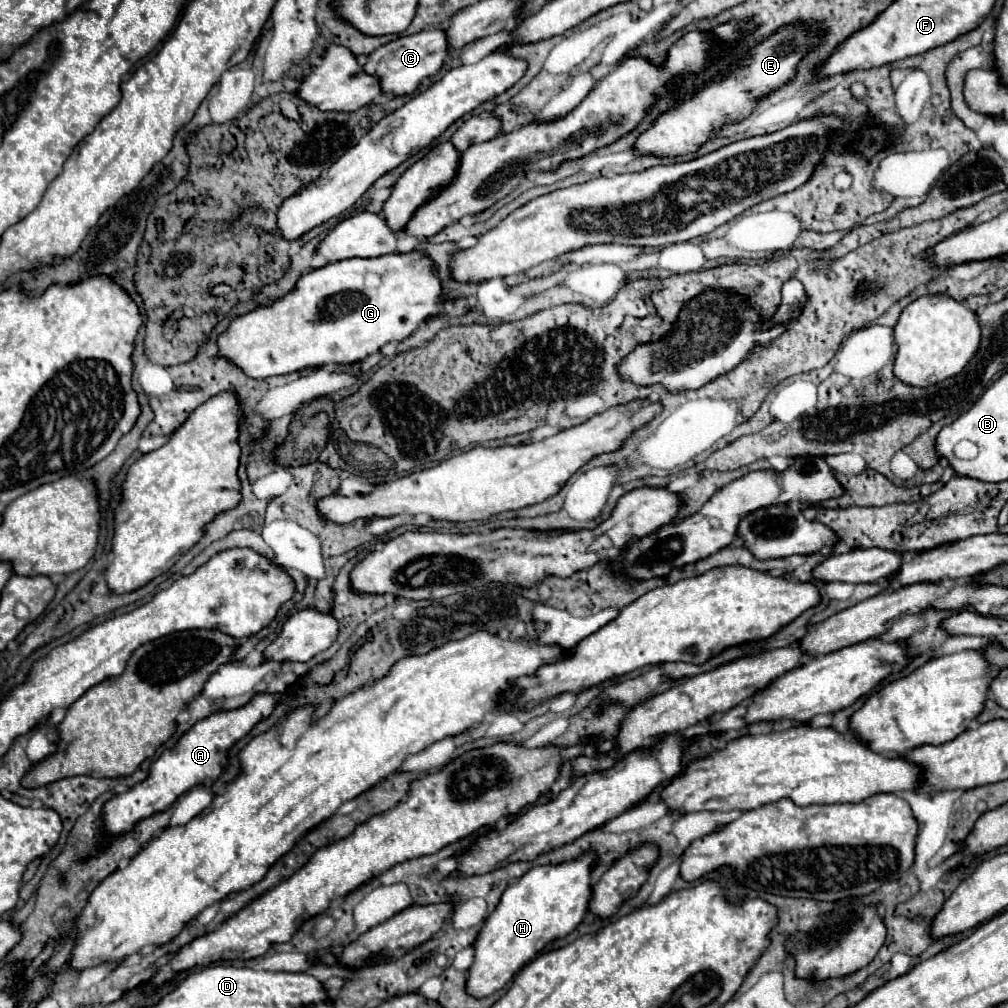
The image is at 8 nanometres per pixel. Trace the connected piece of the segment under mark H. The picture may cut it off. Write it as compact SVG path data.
M587 854L557 866L535 866L505 890L499 906L489 914L475 938L475 958L467 972L467 994L485 998L501 990L547 944L565 938L581 924L591 896L589 866L593 860L595 856Z

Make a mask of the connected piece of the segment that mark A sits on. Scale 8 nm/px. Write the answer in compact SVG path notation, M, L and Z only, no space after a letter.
M283 690L283 692L261 692L261 694L253 696L249 704L245 704L241 708L221 710L221 712L215 712L215 714L207 716L205 720L199 720L189 732L183 734L183 738L173 748L165 750L161 754L161 758L151 764L147 780L143 780L141 784L129 788L123 794L113 796L105 804L105 808L103 808L105 832L107 834L123 834L123 832L131 830L133 824L139 822L141 818L147 818L147 816L151 816L155 812L161 812L161 810L167 810L189 788L193 788L193 786L209 788L223 774L223 770L227 766L229 750L241 738L245 738L253 730L253 726L257 722L261 722L267 716L271 716L275 706L279 702L287 700L289 696L291 696L289 690Z

